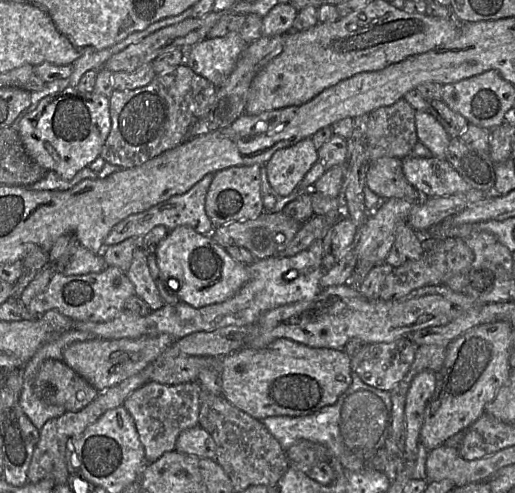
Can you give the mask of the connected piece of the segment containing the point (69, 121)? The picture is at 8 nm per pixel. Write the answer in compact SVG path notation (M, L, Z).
M67 87L43 98L35 110L19 121L16 130L26 153L39 166L56 173L61 179L71 180L101 153L111 130L109 98Z

